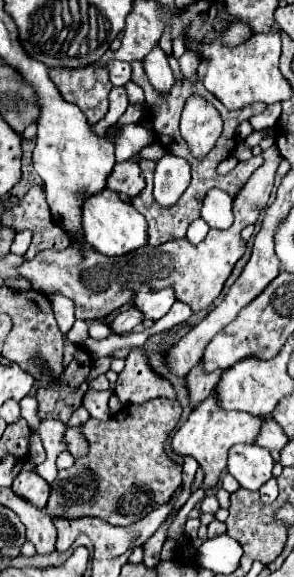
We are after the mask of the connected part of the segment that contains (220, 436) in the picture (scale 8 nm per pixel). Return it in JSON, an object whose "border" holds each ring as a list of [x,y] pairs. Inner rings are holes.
{"border":[[[209,395],[189,415],[187,423],[183,423],[179,427],[179,431],[173,435],[171,449],[173,449],[173,453],[177,453],[181,457],[193,457],[199,463],[199,467],[203,469],[203,475],[205,475],[201,489],[207,491],[207,489],[217,485],[219,473],[225,469],[227,451],[237,443],[253,443],[255,437],[259,435],[261,421],[263,421],[263,417],[253,417],[253,415],[247,415],[243,411],[223,411],[217,407],[217,399],[213,395]]]}

